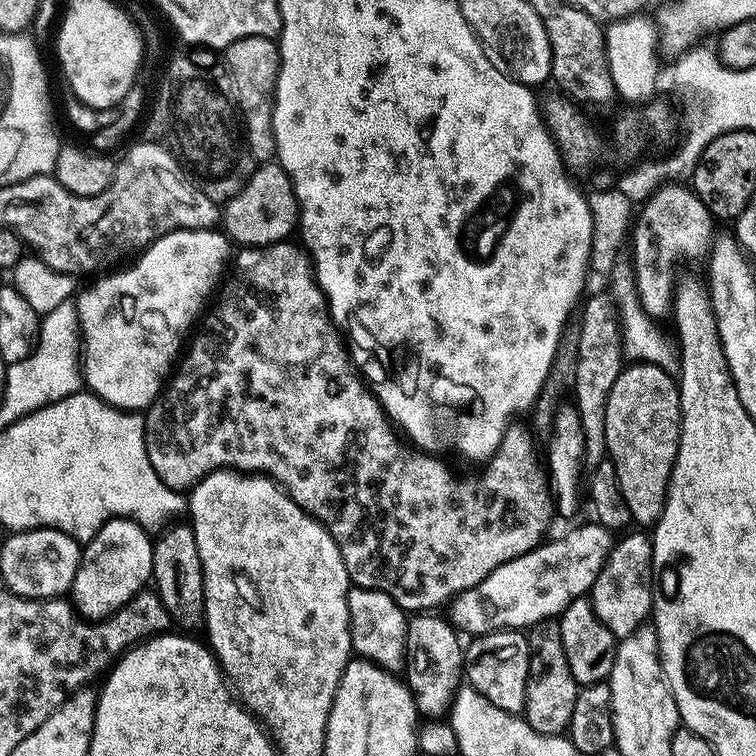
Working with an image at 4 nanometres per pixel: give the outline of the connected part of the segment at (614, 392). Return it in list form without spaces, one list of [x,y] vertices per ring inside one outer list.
[[[635,363],[621,367],[618,382],[610,389],[610,398],[606,398],[604,437],[633,521],[652,526],[668,501],[672,462],[680,445],[680,385],[677,377],[659,363]]]

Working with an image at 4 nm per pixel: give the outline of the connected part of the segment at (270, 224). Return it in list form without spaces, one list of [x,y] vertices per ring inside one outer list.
[[[264,162],[252,171],[246,186],[224,208],[225,233],[237,245],[264,247],[285,241],[299,223],[299,204],[292,180],[278,162]]]

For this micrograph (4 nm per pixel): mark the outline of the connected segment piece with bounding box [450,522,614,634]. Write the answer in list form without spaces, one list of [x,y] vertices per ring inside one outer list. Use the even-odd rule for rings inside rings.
[[[589,522],[573,532],[568,532],[564,540],[552,540],[540,545],[540,547],[514,558],[510,562],[500,564],[498,570],[494,570],[478,586],[461,592],[451,601],[452,616],[450,620],[461,633],[483,634],[486,632],[498,632],[501,630],[527,630],[539,620],[551,620],[559,617],[566,605],[575,600],[587,597],[592,590],[592,583],[598,578],[602,566],[608,557],[608,551],[612,549],[614,536],[609,529],[601,524]]]

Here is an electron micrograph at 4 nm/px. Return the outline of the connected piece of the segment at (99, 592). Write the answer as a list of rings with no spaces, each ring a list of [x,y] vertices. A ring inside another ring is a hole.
[[[117,518],[104,523],[99,534],[83,545],[70,593],[70,603],[83,619],[89,622],[106,620],[145,591],[152,578],[154,543],[153,537],[148,536],[151,535],[136,521]]]

